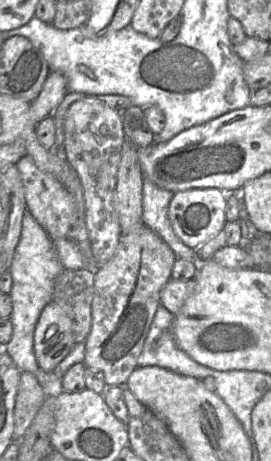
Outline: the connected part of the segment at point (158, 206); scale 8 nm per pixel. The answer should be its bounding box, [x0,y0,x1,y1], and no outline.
[142,179,197,261]

